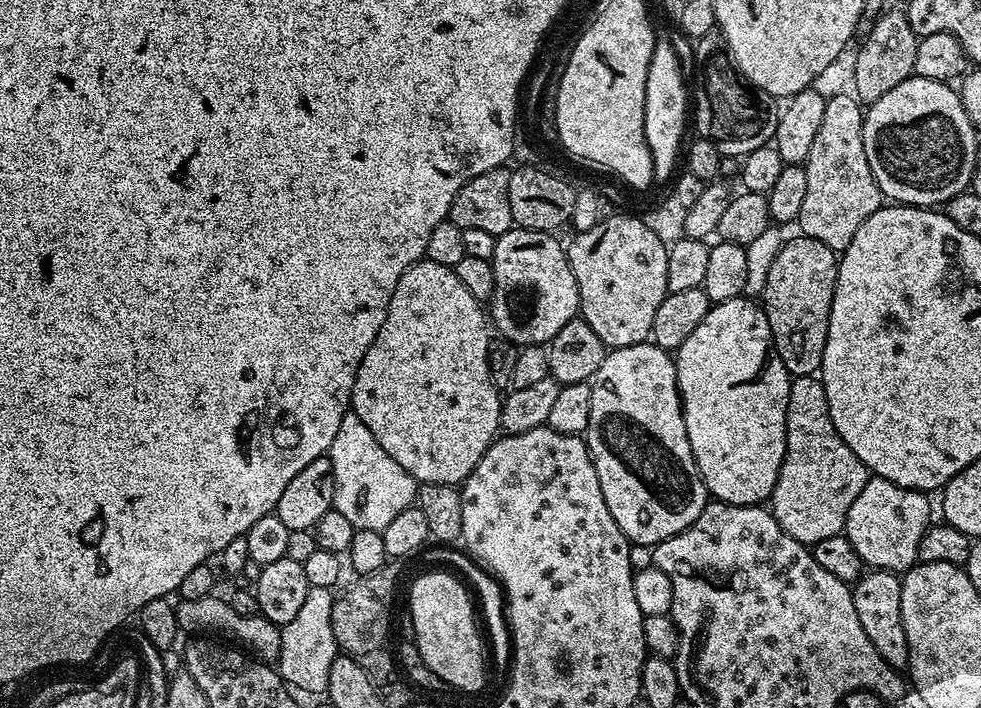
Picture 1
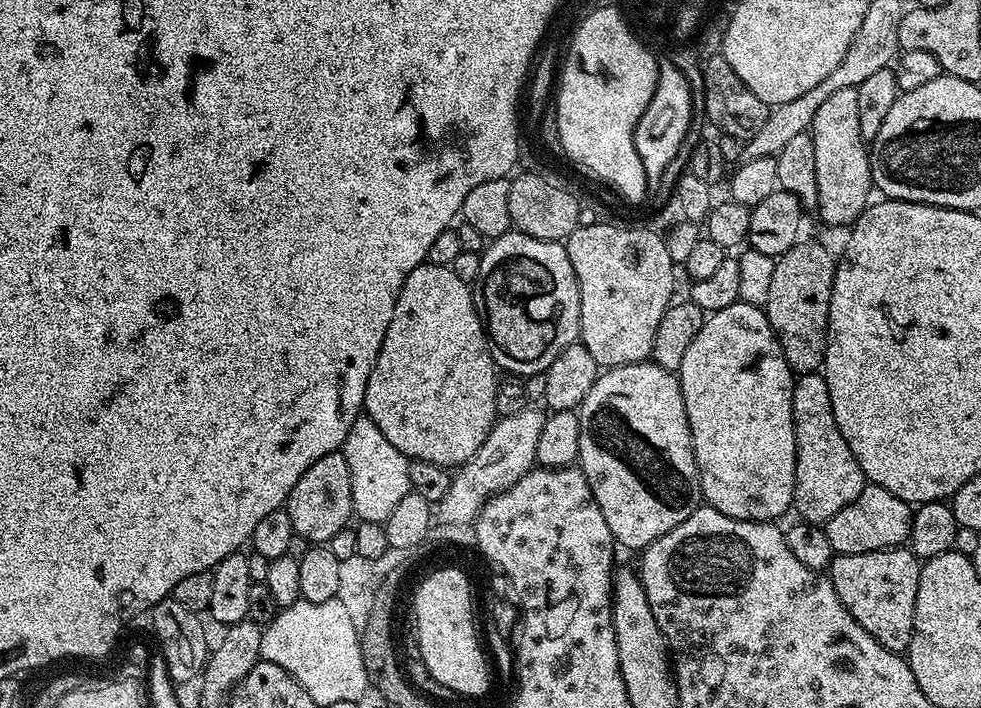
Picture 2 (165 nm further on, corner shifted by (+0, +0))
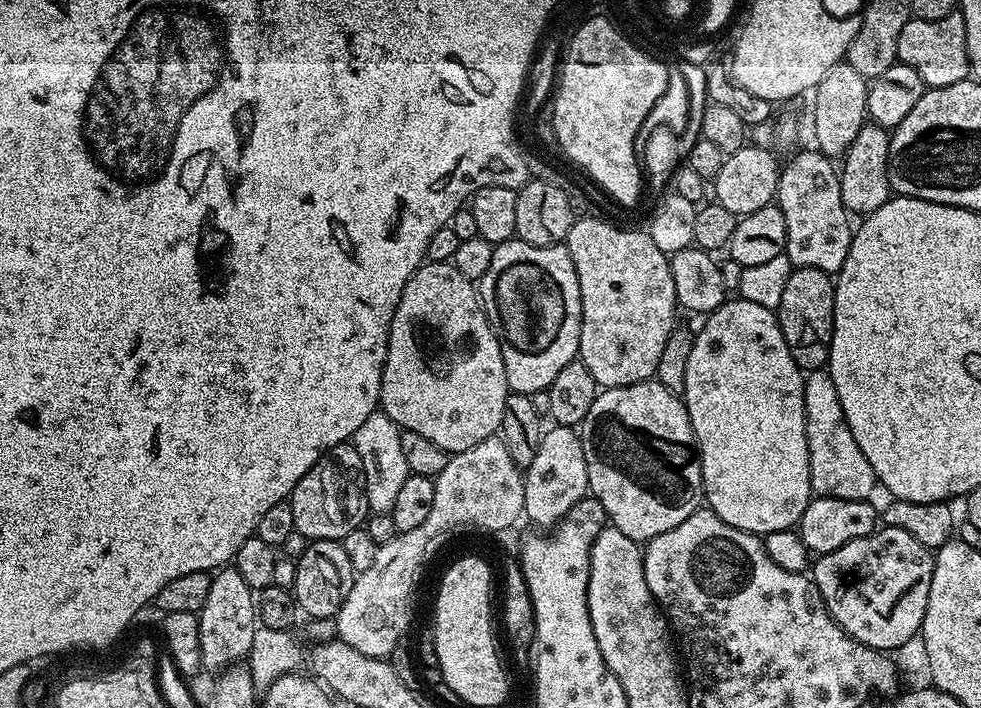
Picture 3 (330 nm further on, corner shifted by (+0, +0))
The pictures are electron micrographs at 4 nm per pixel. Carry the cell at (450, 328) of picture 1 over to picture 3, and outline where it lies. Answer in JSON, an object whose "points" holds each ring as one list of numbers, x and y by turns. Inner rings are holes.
{"points":[[451,262,421,264,406,282,402,298,394,310,382,370,379,411,385,412,401,430,423,434,449,454,478,446,478,442,501,431,503,411,510,393,500,342,501,337,490,326,473,281,458,274]]}

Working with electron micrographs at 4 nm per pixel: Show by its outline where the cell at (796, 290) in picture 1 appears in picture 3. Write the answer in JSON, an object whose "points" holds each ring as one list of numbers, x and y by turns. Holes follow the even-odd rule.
{"points":[[793,268,786,280,780,307,775,309,775,314,780,322,782,338,786,338,786,346,790,346,790,354,801,370,820,370,828,363,834,326,835,293,833,277,822,270]]}

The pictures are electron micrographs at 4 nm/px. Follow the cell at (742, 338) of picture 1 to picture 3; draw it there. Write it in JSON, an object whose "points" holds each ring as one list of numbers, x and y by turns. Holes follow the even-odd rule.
{"points":[[741,298,733,299,725,299,720,308,707,313,705,320,708,321,701,326,700,333,691,337,692,349,690,350,689,361,686,362,685,390,682,399,690,414,690,422,696,435,696,446,700,454,700,469,704,479,704,500,707,507,711,508,713,514,718,518,722,518,722,522,763,538,778,530,795,529,800,523,806,506,814,498,812,483,810,482,810,454,806,442,806,418,804,417,805,373,794,362,794,358,790,354,790,346,786,346,786,338,782,338,780,322,776,319,775,311]]}

